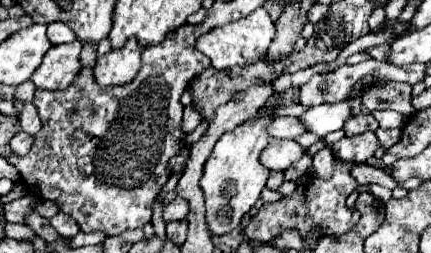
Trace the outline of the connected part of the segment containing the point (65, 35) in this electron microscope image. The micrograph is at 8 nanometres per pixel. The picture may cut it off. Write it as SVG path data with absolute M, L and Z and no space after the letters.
M51 23L49 29L47 29L47 37L53 45L59 45L59 43L71 43L75 41L75 33L71 33L71 29L63 23Z

